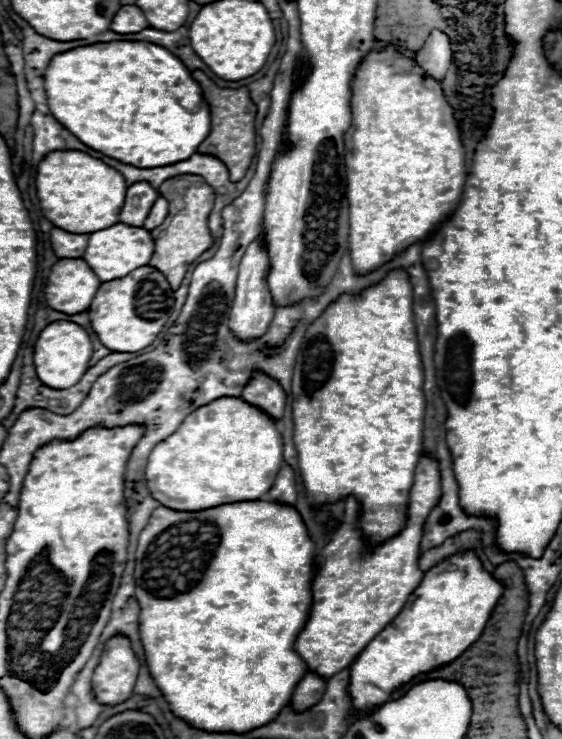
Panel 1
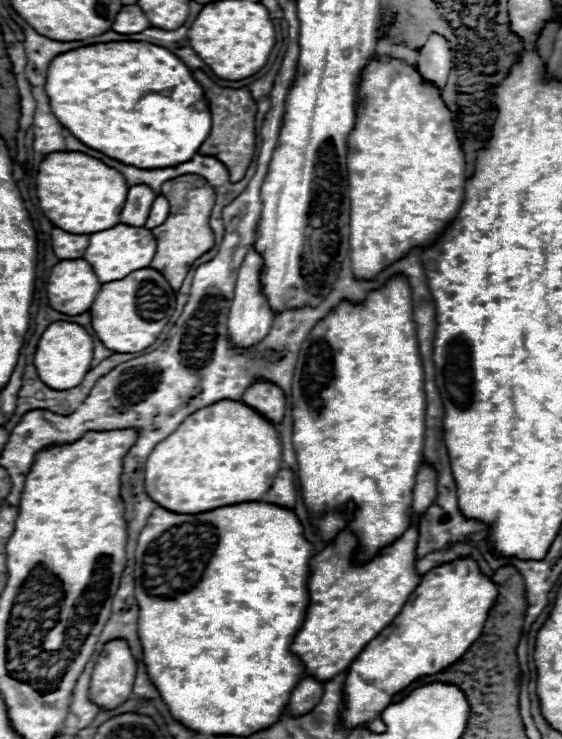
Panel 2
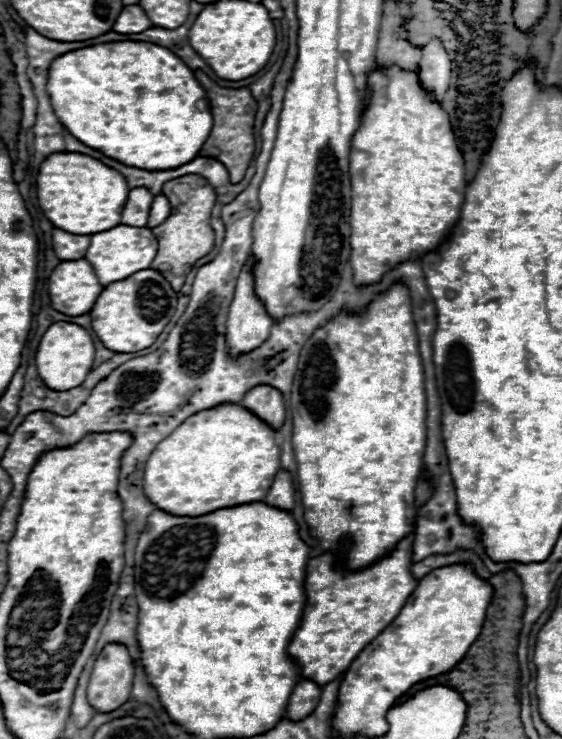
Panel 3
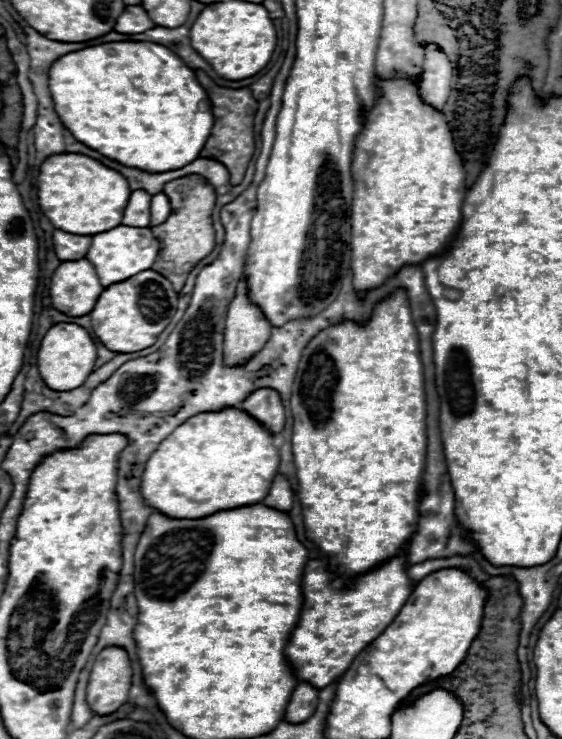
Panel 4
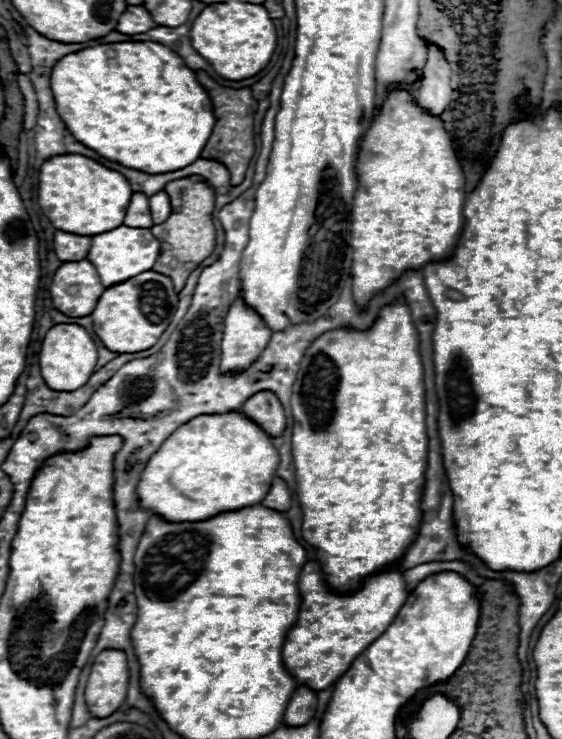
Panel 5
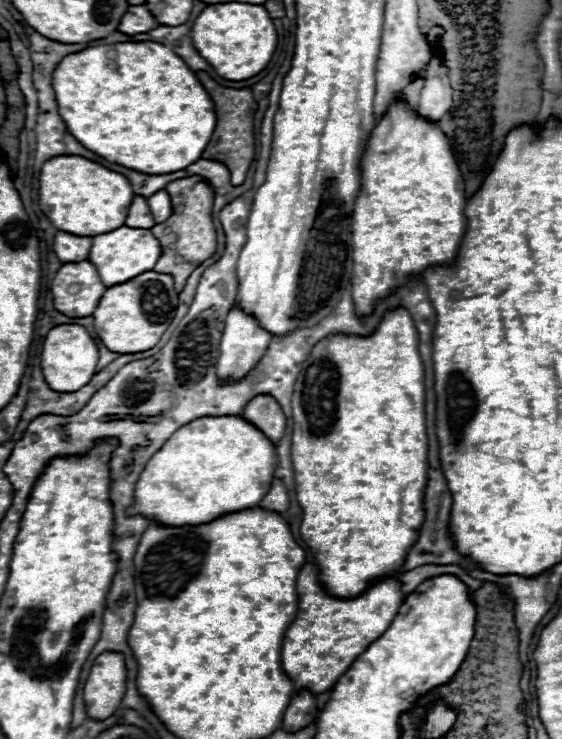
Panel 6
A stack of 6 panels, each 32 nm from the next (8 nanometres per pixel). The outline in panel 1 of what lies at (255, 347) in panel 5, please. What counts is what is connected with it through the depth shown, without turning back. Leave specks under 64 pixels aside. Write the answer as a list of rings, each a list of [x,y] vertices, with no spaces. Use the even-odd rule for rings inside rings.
[[[258,236],[248,248],[246,254],[238,266],[238,280],[236,280],[236,298],[232,304],[232,312],[230,312],[230,330],[234,332],[234,336],[242,342],[250,342],[250,340],[258,340],[260,336],[264,336],[266,328],[270,326],[272,318],[274,318],[274,306],[272,306],[272,296],[268,292],[266,286],[266,274],[268,274],[268,256],[266,250],[260,248],[260,238]]]

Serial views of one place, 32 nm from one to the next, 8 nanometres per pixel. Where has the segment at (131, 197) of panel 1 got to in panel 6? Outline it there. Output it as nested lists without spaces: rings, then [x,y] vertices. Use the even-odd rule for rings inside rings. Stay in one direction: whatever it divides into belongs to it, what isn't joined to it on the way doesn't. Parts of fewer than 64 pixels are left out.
[[[134,196],[128,216],[126,216],[126,226],[130,228],[152,228],[152,212],[148,208],[148,200],[144,196]]]

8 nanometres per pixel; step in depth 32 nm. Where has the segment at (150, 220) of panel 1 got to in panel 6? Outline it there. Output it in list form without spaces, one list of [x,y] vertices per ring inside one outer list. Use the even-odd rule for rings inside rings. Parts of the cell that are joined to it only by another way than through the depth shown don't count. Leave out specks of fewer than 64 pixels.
[[[166,190],[156,192],[154,196],[148,196],[148,206],[150,206],[150,212],[152,212],[156,224],[164,222],[172,214],[172,202],[170,202],[170,196]]]

